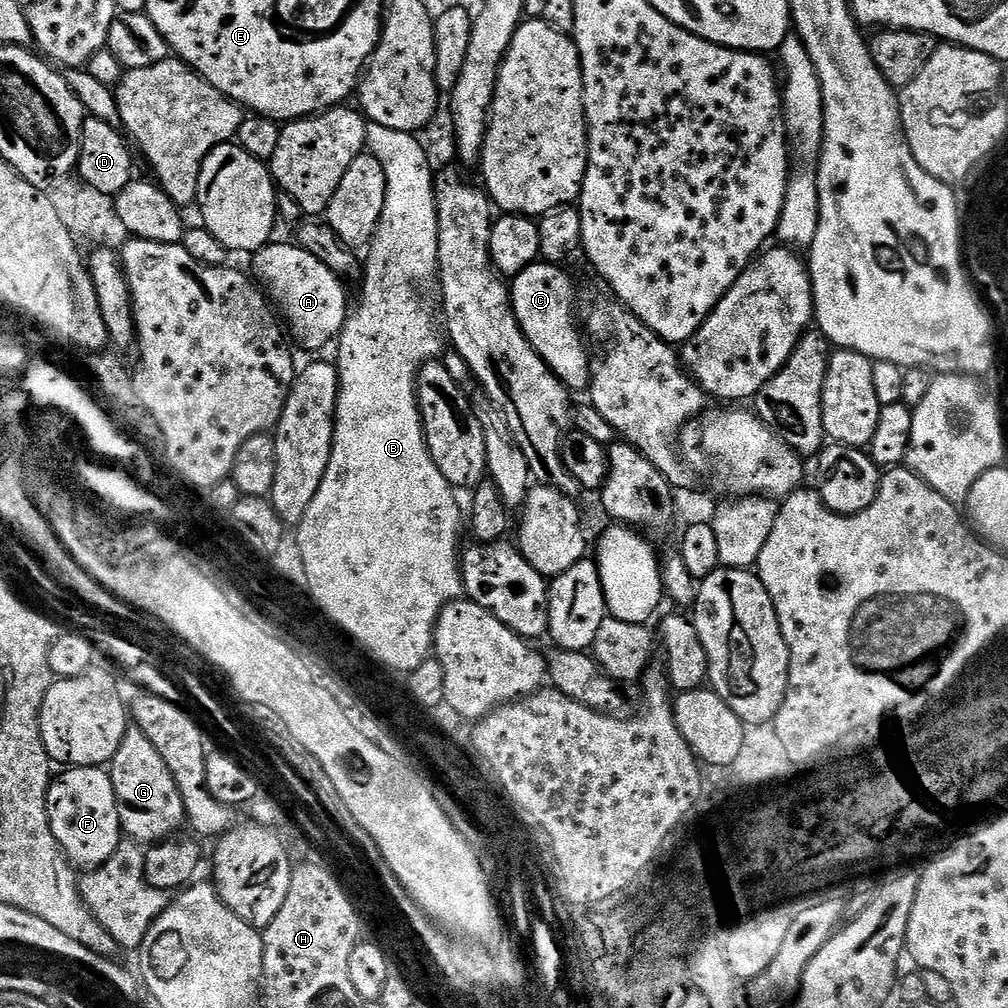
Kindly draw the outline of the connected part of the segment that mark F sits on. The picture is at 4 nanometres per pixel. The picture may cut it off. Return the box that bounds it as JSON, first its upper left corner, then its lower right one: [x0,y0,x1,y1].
[48,767,122,869]

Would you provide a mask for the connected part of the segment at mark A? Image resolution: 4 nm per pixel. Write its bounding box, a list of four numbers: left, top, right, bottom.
[251,242,350,352]

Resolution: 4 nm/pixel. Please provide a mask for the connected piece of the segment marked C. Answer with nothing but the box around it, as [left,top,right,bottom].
[511,262,590,390]

